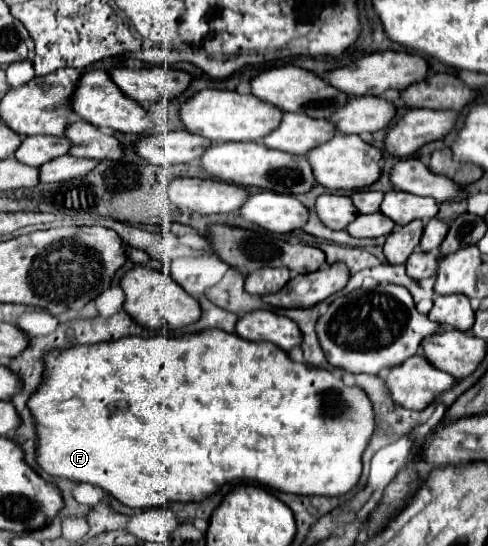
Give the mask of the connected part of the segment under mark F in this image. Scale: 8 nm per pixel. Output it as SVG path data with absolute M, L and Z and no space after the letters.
M208 329L204 333L184 333L180 337L154 335L154 337L122 337L96 345L76 345L68 349L50 349L44 355L44 377L40 387L30 395L28 409L36 423L36 461L52 477L82 481L102 487L110 497L132 509L164 507L174 501L202 501L220 489L224 483L254 481L272 491L286 491L296 495L342 495L356 487L362 473L362 453L374 431L374 411L366 393L352 385L344 385L342 377L332 371L294 363L280 347L272 343L252 343L234 333L220 333Z

